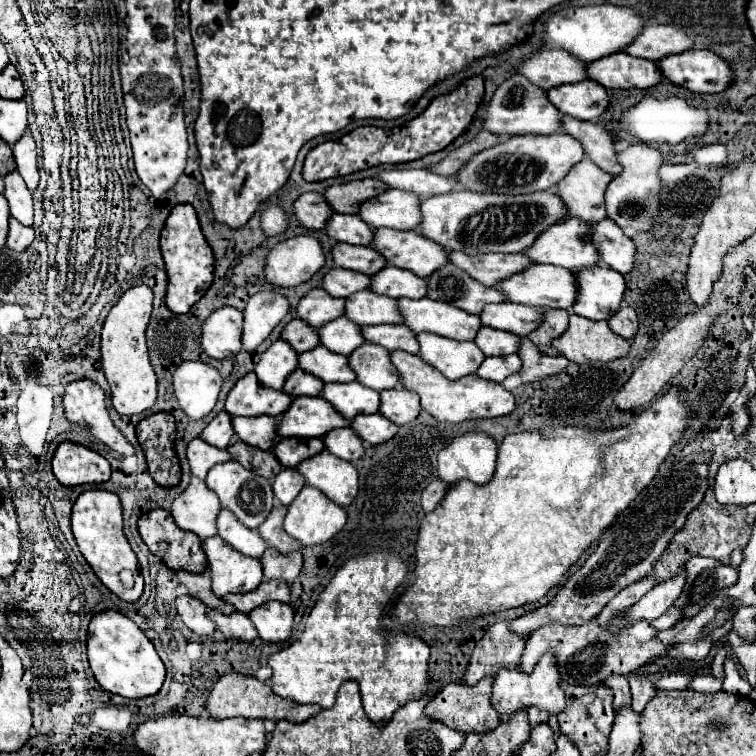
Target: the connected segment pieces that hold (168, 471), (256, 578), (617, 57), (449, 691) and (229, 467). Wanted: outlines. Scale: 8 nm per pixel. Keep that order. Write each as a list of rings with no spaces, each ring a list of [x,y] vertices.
[[[168,411],[152,413],[138,423],[136,437],[144,451],[150,477],[162,487],[174,487],[180,481],[180,463],[174,453],[174,417]]]
[[[218,535],[208,537],[202,547],[208,557],[212,591],[216,597],[224,597],[228,593],[248,593],[262,583],[262,565],[258,559],[232,551],[232,547],[224,545]]]
[[[612,53],[586,65],[588,79],[606,89],[646,89],[662,81],[654,61],[636,59],[626,53]]]
[[[484,677],[476,685],[466,685],[464,681],[456,681],[446,685],[442,691],[438,691],[426,705],[426,717],[436,717],[438,721],[444,721],[444,725],[452,729],[460,729],[460,733],[470,733],[470,731],[490,731],[500,723],[498,711],[490,703],[492,695],[492,683],[494,677]]]
[[[228,461],[228,463],[220,463],[220,465],[214,465],[210,471],[208,471],[208,477],[206,477],[206,485],[210,491],[214,491],[220,499],[220,505],[224,509],[230,509],[240,523],[244,523],[248,529],[256,529],[260,523],[266,521],[266,517],[270,515],[272,511],[272,505],[274,505],[274,495],[272,495],[272,487],[270,487],[270,481],[244,469],[240,463],[236,461]]]

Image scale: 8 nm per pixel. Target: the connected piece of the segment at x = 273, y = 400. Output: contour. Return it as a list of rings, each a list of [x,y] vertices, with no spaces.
[[[246,373],[238,383],[232,387],[232,391],[226,397],[226,413],[230,415],[280,415],[290,405],[290,397],[284,397],[280,391],[264,389],[260,385],[258,377],[254,373]]]

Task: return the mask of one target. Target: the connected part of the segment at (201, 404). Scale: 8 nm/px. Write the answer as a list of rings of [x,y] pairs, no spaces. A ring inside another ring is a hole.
[[[184,361],[172,375],[174,397],[180,409],[194,421],[204,419],[214,409],[220,385],[220,373],[200,361]]]

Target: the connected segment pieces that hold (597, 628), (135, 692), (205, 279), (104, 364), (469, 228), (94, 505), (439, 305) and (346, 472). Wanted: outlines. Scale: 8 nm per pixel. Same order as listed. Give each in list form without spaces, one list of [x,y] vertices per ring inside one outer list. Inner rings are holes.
[[[628,609],[620,611],[616,617],[610,619],[608,627],[602,627],[596,617],[592,617],[584,625],[562,625],[562,623],[548,623],[540,629],[536,629],[528,641],[524,655],[520,659],[522,669],[532,669],[536,661],[552,649],[556,653],[556,659],[560,661],[560,673],[562,681],[572,685],[598,685],[604,679],[608,679],[614,673],[628,675],[632,671],[640,671],[646,667],[652,659],[660,657],[664,651],[672,649],[674,645],[666,645],[658,641],[658,631],[650,625],[650,621],[628,621]]]
[[[100,611],[92,617],[88,625],[88,661],[102,689],[128,699],[156,695],[166,675],[164,663],[150,639],[134,621],[118,611]]]
[[[176,205],[170,211],[170,217],[166,219],[166,225],[162,229],[160,237],[160,251],[166,263],[168,273],[168,291],[166,291],[166,307],[172,313],[186,313],[208,289],[212,283],[212,249],[208,249],[208,243],[204,241],[204,235],[198,225],[196,211],[192,205]]]
[[[148,285],[130,287],[110,309],[100,341],[100,369],[110,385],[112,407],[120,415],[136,415],[150,409],[156,401],[156,375],[148,361],[146,327],[152,313],[152,289]]]
[[[452,191],[448,195],[434,195],[420,203],[422,221],[416,231],[422,237],[438,243],[446,253],[462,251],[466,255],[480,253],[520,253],[552,223],[566,217],[560,197],[552,191],[530,195],[496,195],[496,193],[468,193]]]
[[[92,489],[92,491],[84,491],[74,507],[72,507],[72,533],[76,537],[76,543],[84,555],[84,559],[88,561],[88,565],[92,567],[92,571],[96,573],[96,577],[114,593],[118,595],[122,601],[134,603],[140,599],[142,595],[142,573],[138,569],[138,559],[132,551],[132,547],[128,545],[124,531],[122,531],[122,507],[120,507],[120,499],[104,489]],[[122,569],[130,569],[134,573],[134,587],[126,589],[118,577],[118,573]]]
[[[398,299],[398,311],[404,325],[414,333],[436,333],[454,341],[474,341],[476,331],[482,327],[478,315],[468,315],[462,309],[444,305],[442,301],[424,299]]]
[[[328,451],[304,459],[296,469],[300,469],[306,485],[320,489],[332,503],[340,507],[348,507],[358,495],[356,467],[350,461],[332,457]]]

